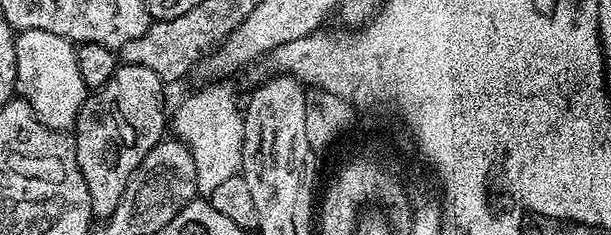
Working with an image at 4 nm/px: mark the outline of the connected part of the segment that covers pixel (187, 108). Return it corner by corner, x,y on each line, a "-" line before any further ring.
220,87
217,91
200,91
197,95
192,95
189,99
184,99
180,103
180,108
176,111
176,116
171,116
170,127
174,130
175,138
179,139
181,143
184,143
188,147
188,152
192,155
192,160
194,161
194,169
196,170
196,189
201,196
208,197
211,196
214,189
218,189
218,185
222,185
222,181
226,181
226,177
231,175
240,174
240,162
242,161
242,141
244,140
244,116
242,114
241,104
236,104
236,99
232,96
232,91
228,87

